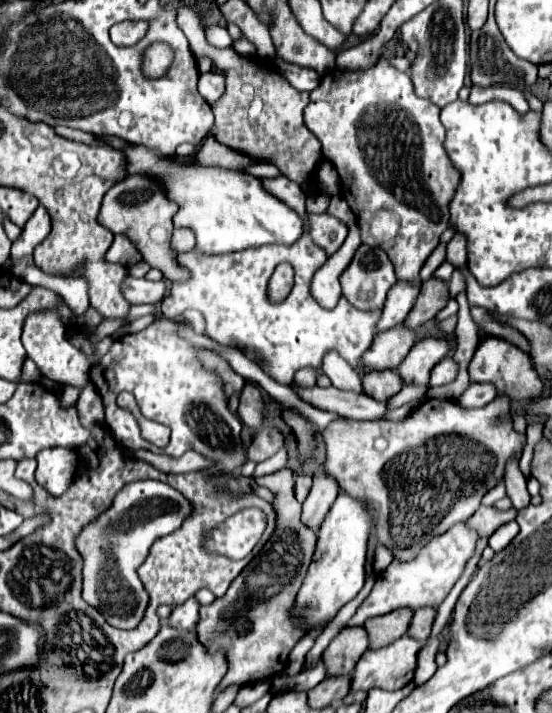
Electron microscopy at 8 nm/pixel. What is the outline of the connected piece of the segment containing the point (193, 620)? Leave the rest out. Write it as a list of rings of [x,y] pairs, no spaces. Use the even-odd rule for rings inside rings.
[[[190,597],[184,605],[174,607],[170,615],[170,625],[176,629],[194,631],[198,625],[198,619],[200,619],[200,603],[194,597]]]

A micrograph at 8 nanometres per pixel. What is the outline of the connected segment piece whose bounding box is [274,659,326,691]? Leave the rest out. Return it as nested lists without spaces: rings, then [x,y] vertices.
[[[318,659],[318,663],[312,669],[302,669],[298,675],[290,677],[282,677],[276,675],[274,683],[276,685],[288,685],[288,689],[300,689],[300,691],[310,691],[312,687],[316,687],[322,679],[326,677],[326,665],[322,659]]]

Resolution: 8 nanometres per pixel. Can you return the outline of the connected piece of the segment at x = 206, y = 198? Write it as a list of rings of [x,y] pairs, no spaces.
[[[134,145],[124,151],[128,161],[128,173],[154,173],[166,185],[166,193],[170,193],[172,201],[178,201],[180,209],[174,219],[176,229],[194,229],[196,249],[206,255],[222,255],[232,253],[234,249],[248,249],[248,247],[262,247],[262,245],[292,245],[304,235],[304,219],[284,205],[278,197],[268,193],[262,185],[262,179],[248,175],[248,173],[234,173],[228,169],[218,167],[198,167],[192,163],[182,163],[174,157],[162,157],[156,151],[146,147]]]

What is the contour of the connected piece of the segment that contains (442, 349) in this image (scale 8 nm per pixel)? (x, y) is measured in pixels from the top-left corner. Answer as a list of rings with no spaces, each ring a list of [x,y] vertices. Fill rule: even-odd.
[[[426,337],[420,339],[414,349],[406,355],[402,365],[398,367],[398,373],[402,373],[402,379],[406,383],[416,385],[428,385],[430,371],[436,363],[440,363],[450,351],[450,343],[446,337]]]

